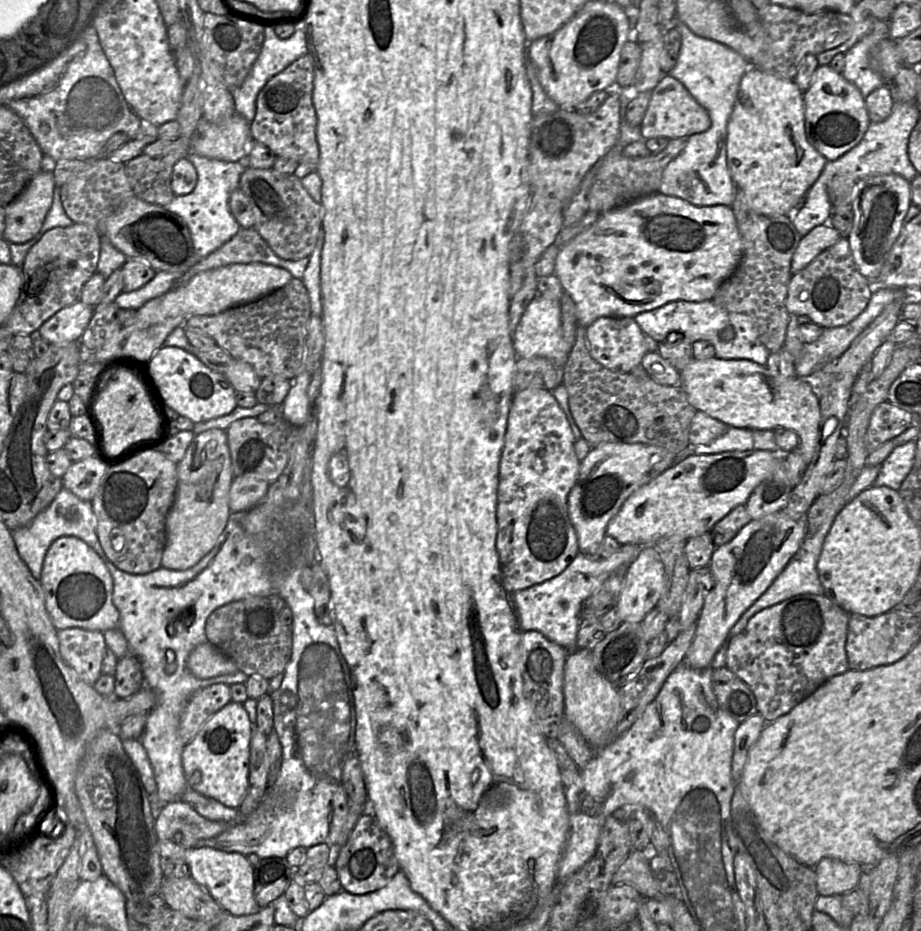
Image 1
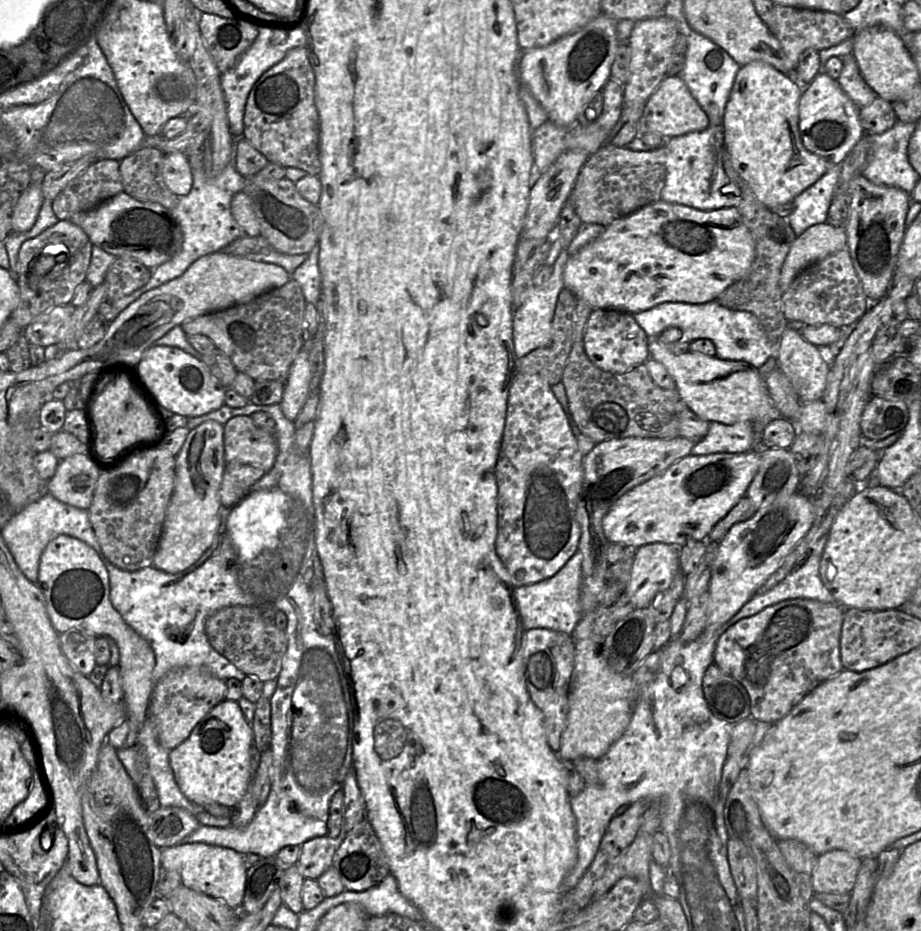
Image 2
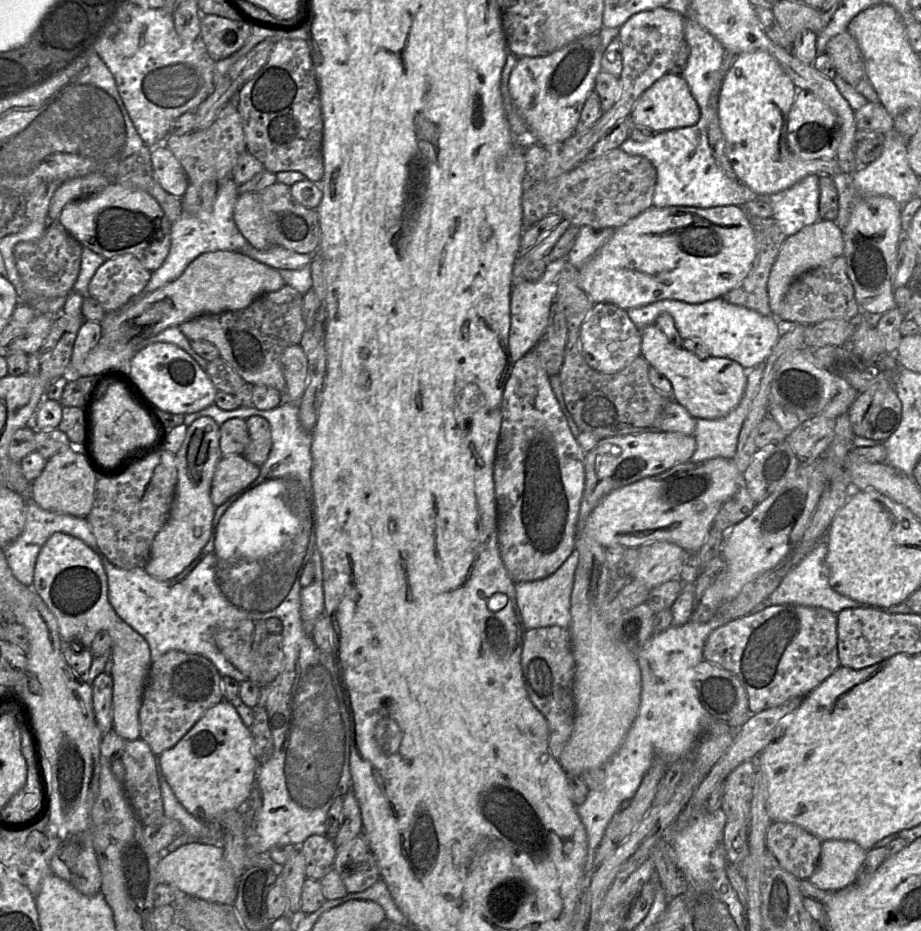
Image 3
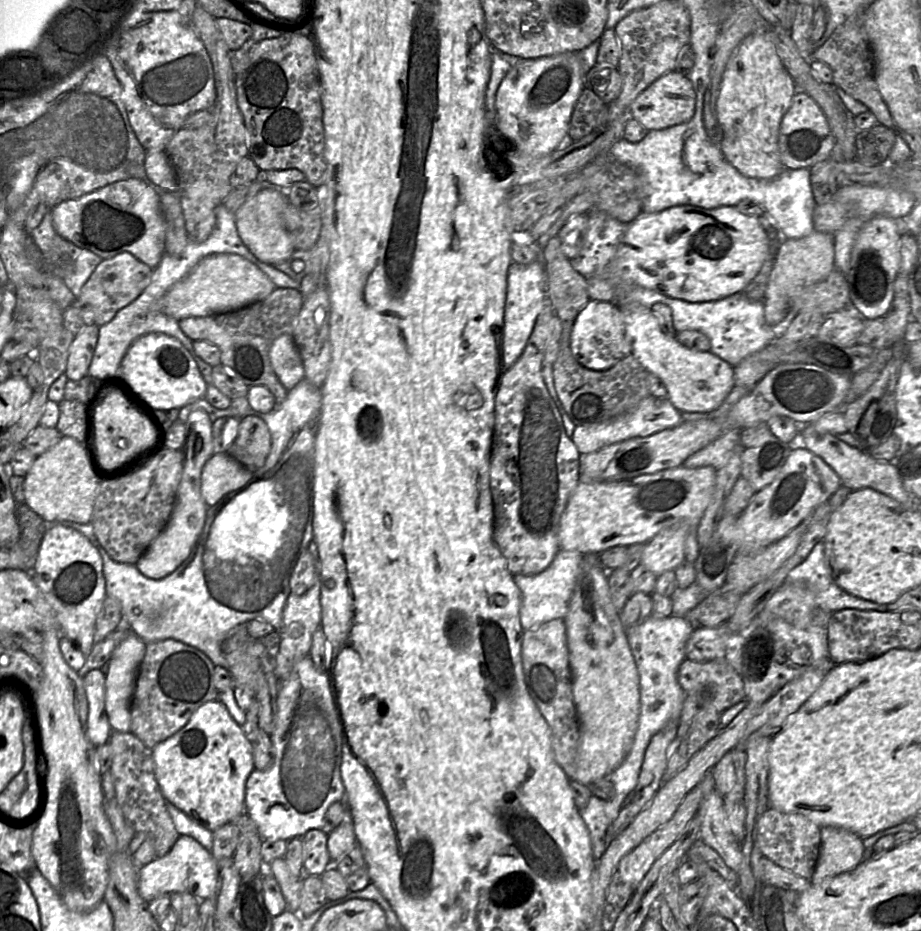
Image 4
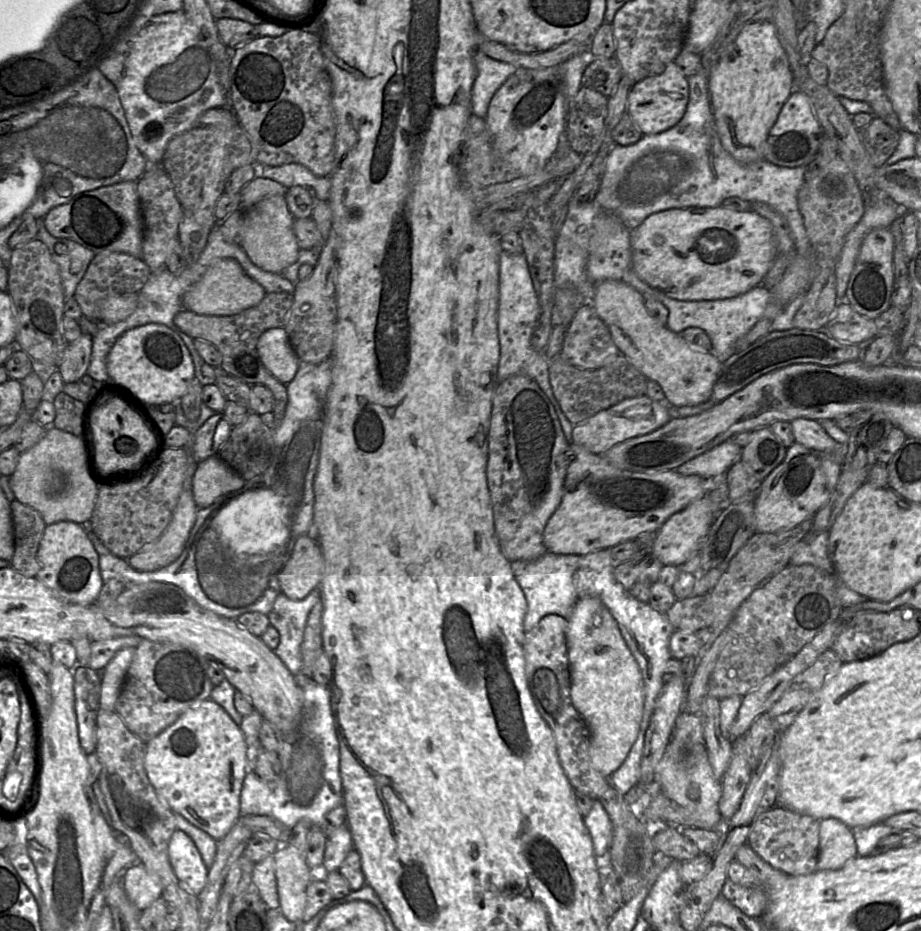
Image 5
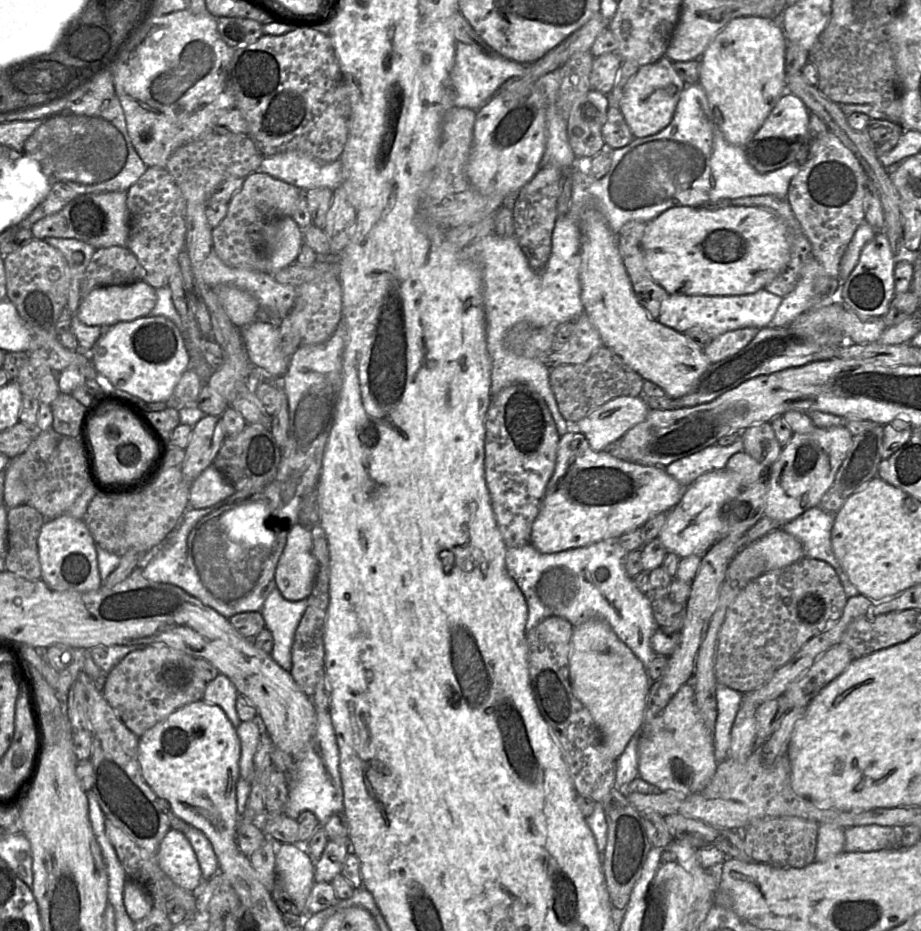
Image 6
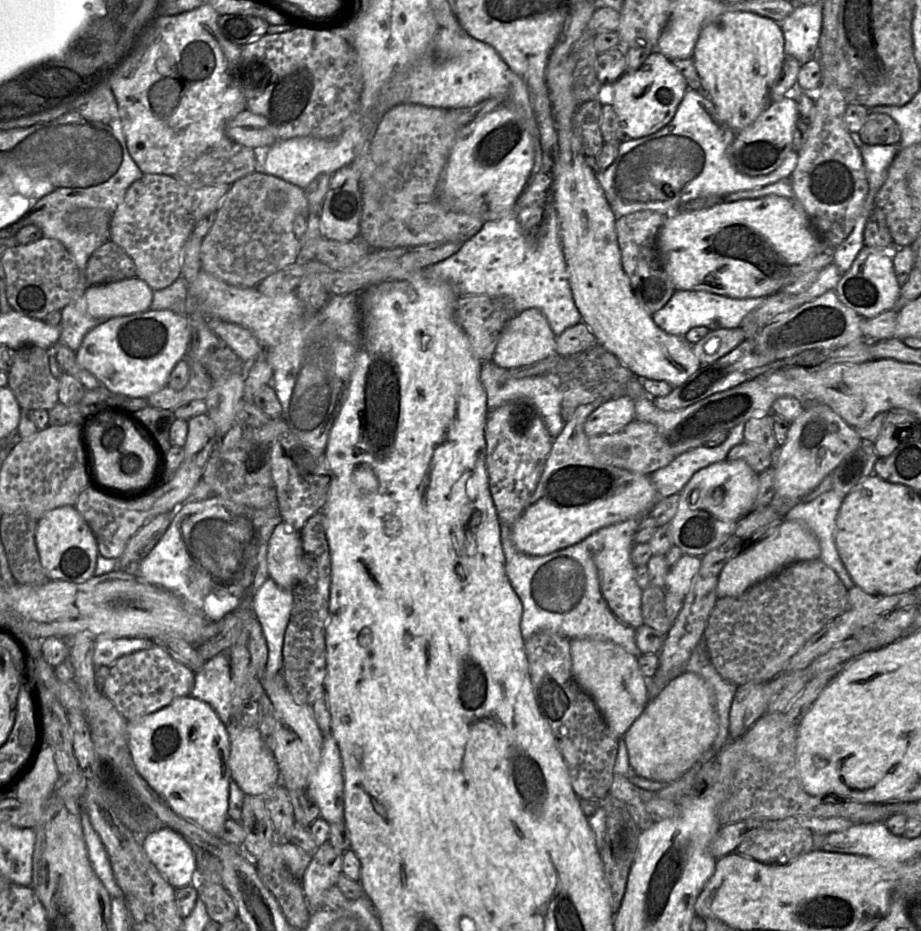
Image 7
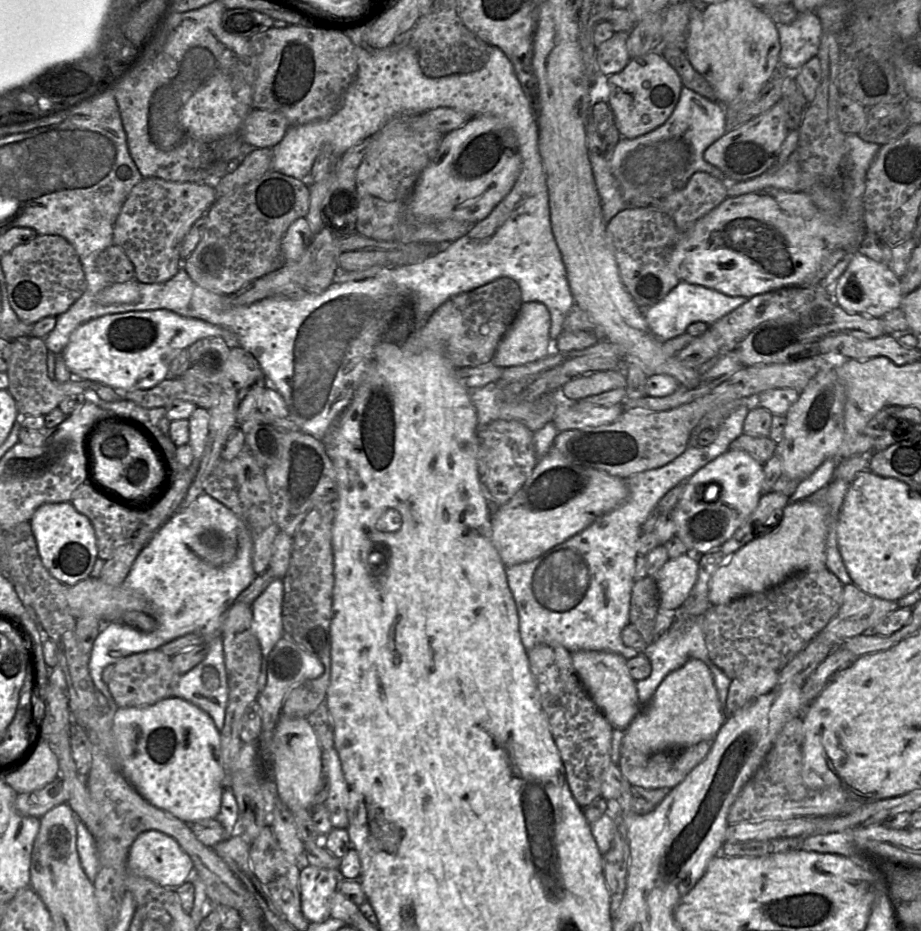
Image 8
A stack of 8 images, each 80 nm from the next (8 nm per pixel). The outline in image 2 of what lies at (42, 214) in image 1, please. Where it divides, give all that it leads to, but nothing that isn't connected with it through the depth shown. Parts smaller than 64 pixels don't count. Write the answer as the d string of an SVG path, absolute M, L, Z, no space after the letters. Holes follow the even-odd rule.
M31 182L15 205L12 214L12 232L30 230L37 219L43 201L40 182Z

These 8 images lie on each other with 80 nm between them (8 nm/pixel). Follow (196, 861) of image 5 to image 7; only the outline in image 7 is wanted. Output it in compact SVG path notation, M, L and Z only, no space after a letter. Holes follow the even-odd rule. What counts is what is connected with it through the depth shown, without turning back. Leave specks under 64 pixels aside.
M162 828L149 834L141 844L149 860L174 889L197 881L192 845L179 833Z

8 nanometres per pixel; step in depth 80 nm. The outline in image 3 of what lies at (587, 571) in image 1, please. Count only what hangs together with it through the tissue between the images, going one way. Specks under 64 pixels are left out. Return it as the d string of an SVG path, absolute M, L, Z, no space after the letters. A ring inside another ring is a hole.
M574 549L566 561L550 576L534 581L515 582L517 606L526 630L560 626L570 631L571 596L578 563L579 552Z

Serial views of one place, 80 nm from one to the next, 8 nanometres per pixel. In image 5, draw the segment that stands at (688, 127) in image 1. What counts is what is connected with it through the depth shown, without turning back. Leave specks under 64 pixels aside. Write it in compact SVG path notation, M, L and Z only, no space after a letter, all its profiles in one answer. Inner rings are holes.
M673 61L667 63L660 74L648 76L632 85L627 99L627 113L643 136L655 135L673 127L682 119L688 99L688 80Z

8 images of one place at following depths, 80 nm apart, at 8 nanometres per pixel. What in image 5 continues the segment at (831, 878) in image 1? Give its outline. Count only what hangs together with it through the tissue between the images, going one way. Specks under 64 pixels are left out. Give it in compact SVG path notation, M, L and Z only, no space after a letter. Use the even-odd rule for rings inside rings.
M836 818L820 820L816 871L837 870L857 856L853 830Z

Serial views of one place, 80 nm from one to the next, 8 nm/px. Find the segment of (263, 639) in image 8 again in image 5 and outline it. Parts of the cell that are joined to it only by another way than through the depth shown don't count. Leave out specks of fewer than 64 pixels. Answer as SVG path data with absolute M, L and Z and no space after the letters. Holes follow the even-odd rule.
M320 589L313 590L302 600L291 600L280 593L267 615L270 626L280 635L274 652L295 678L302 673L301 644L307 618L319 597Z

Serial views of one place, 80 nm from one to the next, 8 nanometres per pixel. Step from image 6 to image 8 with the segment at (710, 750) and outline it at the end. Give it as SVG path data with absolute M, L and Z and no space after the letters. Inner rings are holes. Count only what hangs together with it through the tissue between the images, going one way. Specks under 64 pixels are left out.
M689 659L668 674L652 699L643 705L623 735L621 753L636 766L645 764L649 756L712 741L728 713L720 702L713 676L699 659Z

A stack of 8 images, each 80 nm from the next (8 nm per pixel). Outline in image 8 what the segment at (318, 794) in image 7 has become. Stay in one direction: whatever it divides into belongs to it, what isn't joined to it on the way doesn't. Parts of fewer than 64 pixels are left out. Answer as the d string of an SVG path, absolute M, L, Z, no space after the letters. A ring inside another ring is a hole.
M333 747L322 751L323 768L327 780L328 796L325 805L328 808L332 827L347 829L347 783L342 771L338 752Z

